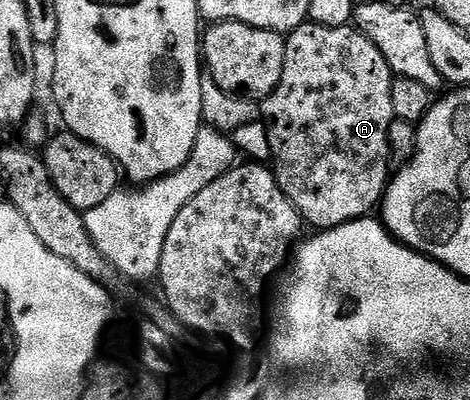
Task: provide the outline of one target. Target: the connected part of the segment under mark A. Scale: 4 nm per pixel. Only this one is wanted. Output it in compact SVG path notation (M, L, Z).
M306 22L288 33L283 78L272 94L260 101L259 112L270 139L271 171L279 190L313 230L338 228L368 217L369 211L382 203L391 179L389 131L395 119L391 106L394 79L379 46L356 27L328 28Z

